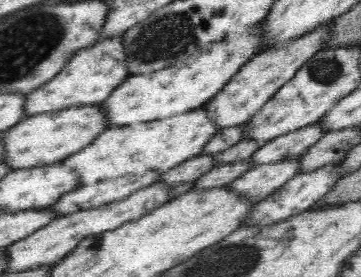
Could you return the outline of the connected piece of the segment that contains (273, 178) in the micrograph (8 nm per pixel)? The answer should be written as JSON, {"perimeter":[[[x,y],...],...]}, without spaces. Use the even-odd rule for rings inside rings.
{"perimeter":[[[302,155],[276,163],[254,166],[228,187],[250,202],[258,203],[281,189],[290,178],[298,174],[300,161]]]}

